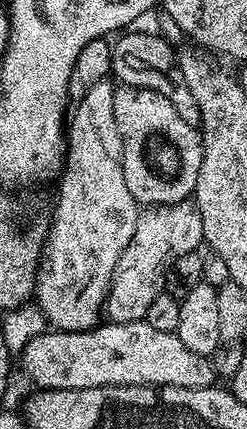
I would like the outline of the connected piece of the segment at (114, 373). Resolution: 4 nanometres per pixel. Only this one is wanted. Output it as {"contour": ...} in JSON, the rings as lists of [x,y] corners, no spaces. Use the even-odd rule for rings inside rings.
{"contour":[[[147,321],[140,323],[102,322],[91,331],[58,331],[47,329],[35,341],[31,341],[19,353],[25,375],[37,389],[58,391],[59,389],[99,389],[119,385],[143,385],[144,387],[186,387],[203,389],[215,383],[212,358],[191,353],[176,331],[155,329]]]}

